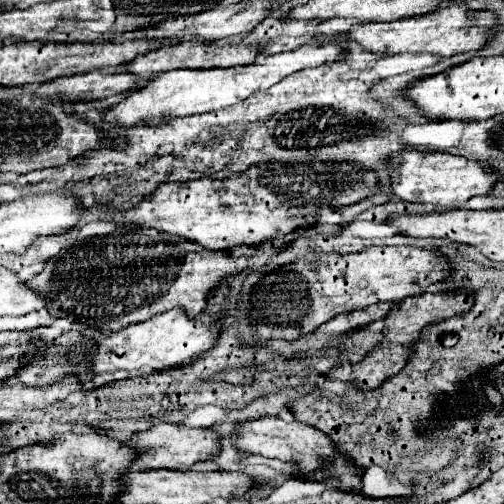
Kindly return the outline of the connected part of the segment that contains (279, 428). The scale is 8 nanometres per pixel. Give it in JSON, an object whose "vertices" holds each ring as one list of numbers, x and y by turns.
{"vertices":[[260,416,234,426,236,434,230,438,232,446,246,454,260,454,266,458,278,458,282,462,296,462,302,472,312,472,322,466,324,460,334,460,334,476,342,478,344,488,362,488,358,472,352,462,346,462,342,454,336,452,334,444,326,434,304,422,284,422,278,416]]}

